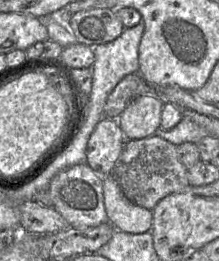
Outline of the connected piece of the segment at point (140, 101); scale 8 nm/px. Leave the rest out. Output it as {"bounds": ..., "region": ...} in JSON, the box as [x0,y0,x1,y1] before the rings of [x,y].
{"bounds":[118,93,164,140],"region":[[[151,93],[134,98],[118,117],[125,140],[150,137],[160,128],[164,102]]]}

